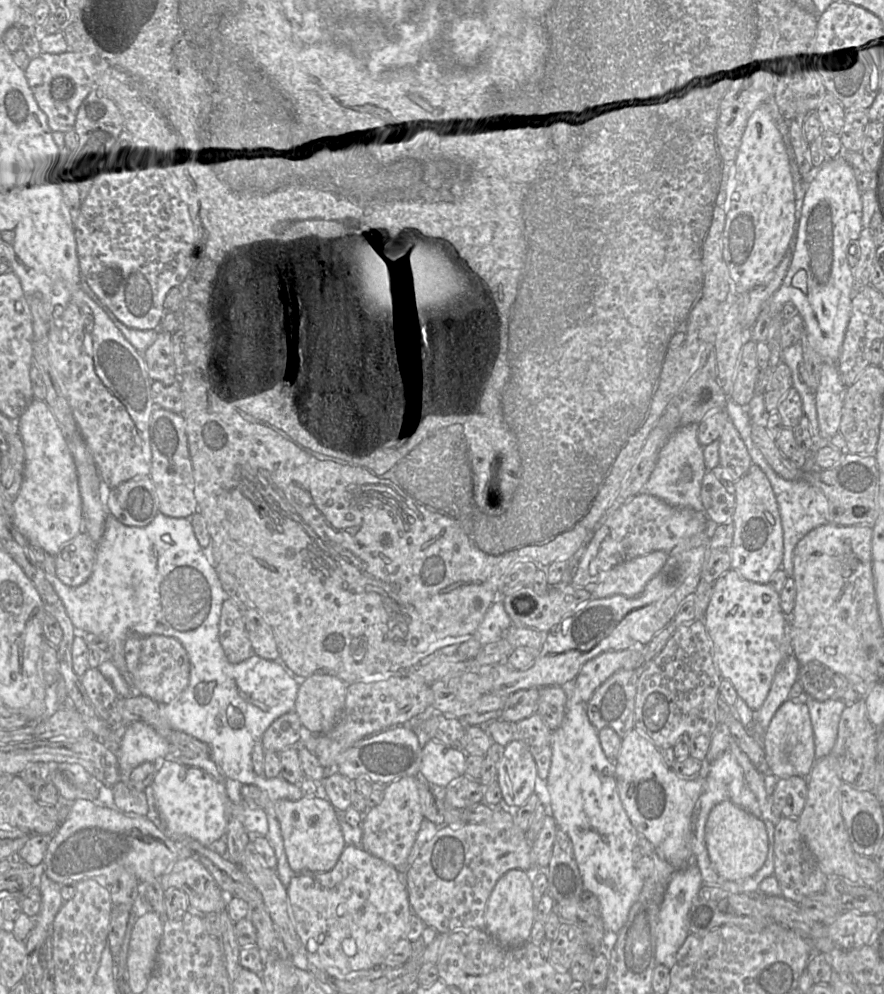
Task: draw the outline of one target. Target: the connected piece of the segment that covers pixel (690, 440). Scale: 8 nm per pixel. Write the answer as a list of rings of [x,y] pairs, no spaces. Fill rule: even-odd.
[[[698,424],[679,428],[660,451],[656,466],[641,493],[655,496],[675,507],[689,507],[704,512],[701,486],[707,468],[703,448],[698,441]]]

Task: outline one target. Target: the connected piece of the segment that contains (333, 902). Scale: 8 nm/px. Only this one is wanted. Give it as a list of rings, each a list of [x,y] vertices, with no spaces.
[[[346,845],[335,866],[328,872],[295,874],[287,887],[287,895],[295,930],[301,941],[301,953],[303,953],[305,960],[309,964],[318,968],[335,967],[344,975],[347,975],[352,972],[369,970],[382,966],[382,962],[389,949],[391,949],[401,938],[406,938],[412,911],[408,900],[407,890],[402,882],[402,876],[398,873],[396,868],[369,854],[361,847]]]

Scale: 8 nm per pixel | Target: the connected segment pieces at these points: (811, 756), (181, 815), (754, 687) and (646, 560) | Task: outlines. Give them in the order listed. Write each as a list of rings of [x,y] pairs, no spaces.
[[[790,699],[785,701],[764,731],[762,747],[769,771],[778,779],[791,776],[807,778],[816,761],[814,733],[807,705]]]
[[[172,759],[154,762],[156,775],[151,783],[158,814],[171,832],[191,837],[209,846],[226,833],[226,805],[230,800],[224,783],[216,781],[204,770]]]
[[[734,569],[714,583],[705,615],[714,662],[720,676],[733,684],[738,697],[754,712],[761,709],[782,663],[782,642],[787,620],[780,606],[780,594],[768,584],[746,580]]]
[[[654,551],[617,565],[592,586],[592,598],[600,599],[613,595],[629,598],[638,596],[647,583],[663,568],[667,558],[668,553]]]

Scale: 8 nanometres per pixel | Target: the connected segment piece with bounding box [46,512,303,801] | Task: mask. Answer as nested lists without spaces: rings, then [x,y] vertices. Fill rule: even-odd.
[[[158,512],[149,525],[131,527],[108,514],[89,579],[80,586],[70,587],[56,575],[46,577],[79,633],[97,632],[103,639],[106,639],[104,635],[113,634],[176,638],[187,651],[190,676],[187,687],[175,699],[161,704],[164,716],[171,726],[208,744],[211,759],[225,777],[260,788],[272,801],[297,801],[303,797],[299,784],[291,784],[280,775],[274,778],[257,775],[252,765],[252,750],[256,742],[277,718],[294,710],[298,684],[284,670],[279,660],[270,661],[255,654],[237,664],[227,660],[219,641],[221,610],[227,594],[209,553],[197,540],[189,518],[174,518]]]

